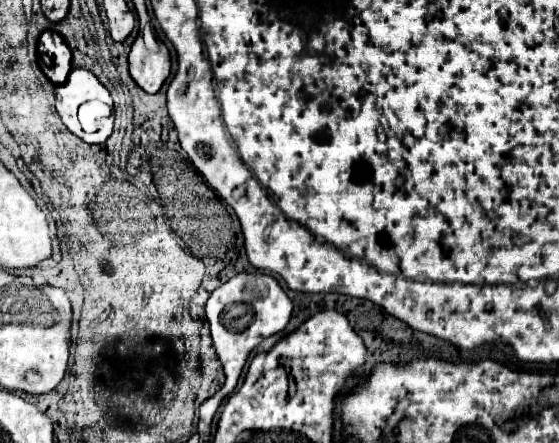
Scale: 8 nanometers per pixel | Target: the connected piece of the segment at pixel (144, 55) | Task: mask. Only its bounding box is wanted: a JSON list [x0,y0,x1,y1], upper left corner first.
[129,35,171,93]

